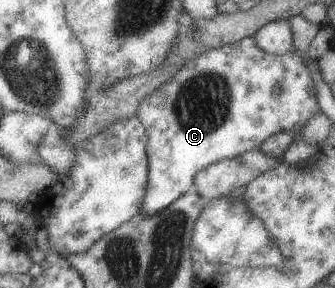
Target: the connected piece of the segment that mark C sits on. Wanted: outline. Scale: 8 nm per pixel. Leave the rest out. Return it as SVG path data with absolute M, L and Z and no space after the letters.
M252 36L204 50L185 62L164 84L136 105L134 118L145 131L147 182L135 216L142 219L166 209L176 198L192 190L194 176L211 163L258 147L266 138L281 131L289 131L296 137L308 118L319 112L314 94L314 82L302 57L292 50L282 54L262 52Z

